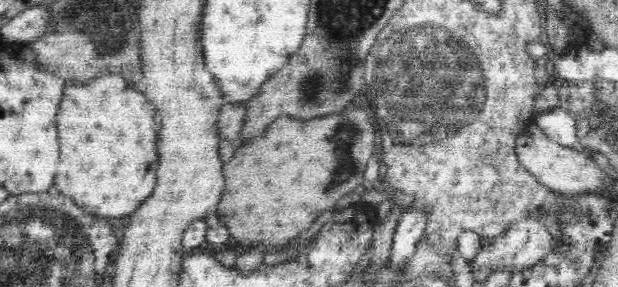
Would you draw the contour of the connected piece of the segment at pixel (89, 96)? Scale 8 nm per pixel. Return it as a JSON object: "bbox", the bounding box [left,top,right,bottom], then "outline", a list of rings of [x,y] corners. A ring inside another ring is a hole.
{"bbox":[53,78,158,218],"outline":[[[94,78],[85,82],[70,82],[65,87],[57,113],[60,159],[53,185],[62,194],[71,197],[86,213],[100,218],[120,218],[131,214],[147,197],[152,195],[156,187],[158,138],[154,119],[157,108],[146,101],[148,98],[142,93],[136,93],[132,87],[131,89],[112,89],[112,91],[106,91],[104,87],[106,87],[104,79]]]}

